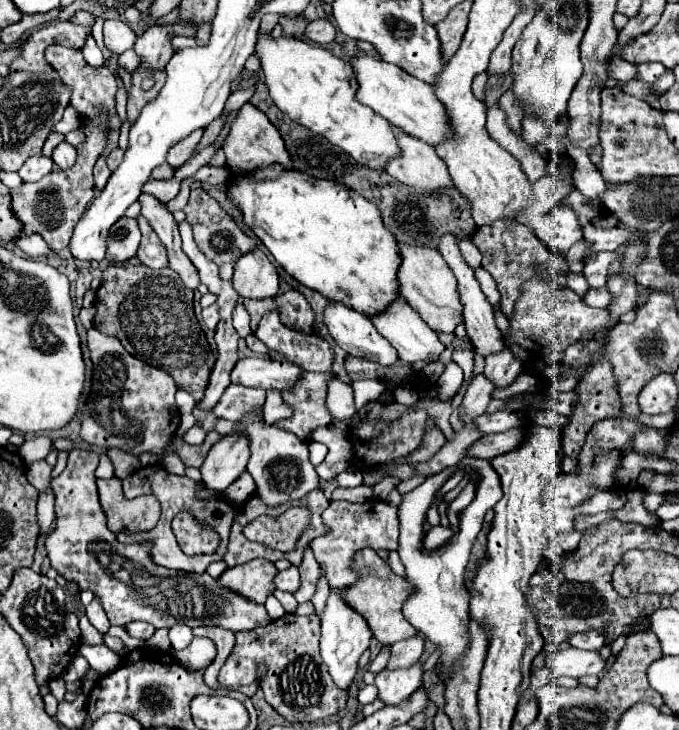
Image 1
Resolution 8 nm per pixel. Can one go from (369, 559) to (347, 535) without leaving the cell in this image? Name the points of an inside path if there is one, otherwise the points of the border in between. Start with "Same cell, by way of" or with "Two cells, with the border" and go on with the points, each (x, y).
Two cells, with the border (340, 589), (350, 586), (354, 584), (354, 581), (357, 581), (356, 574), (352, 571), (351, 566), (355, 552), (363, 548), (377, 551)

